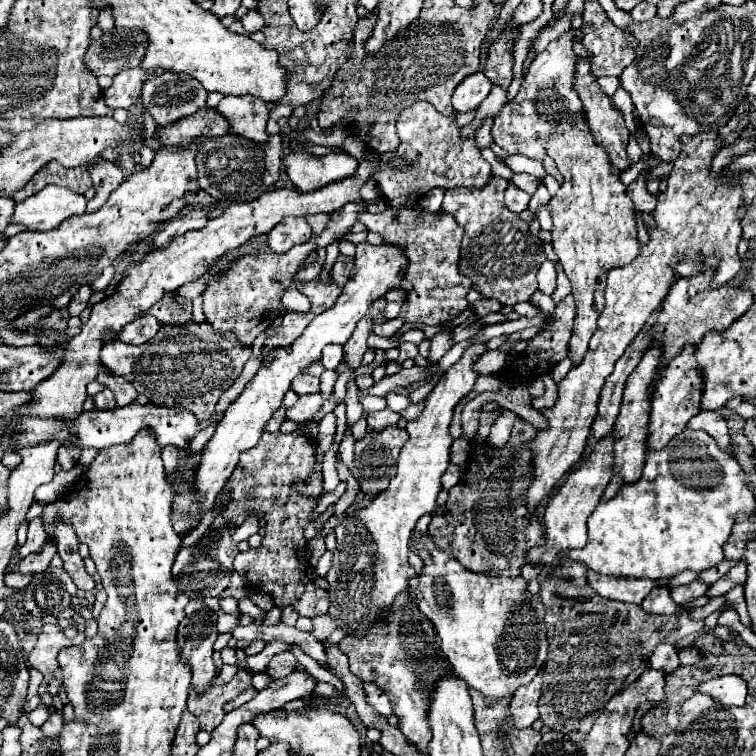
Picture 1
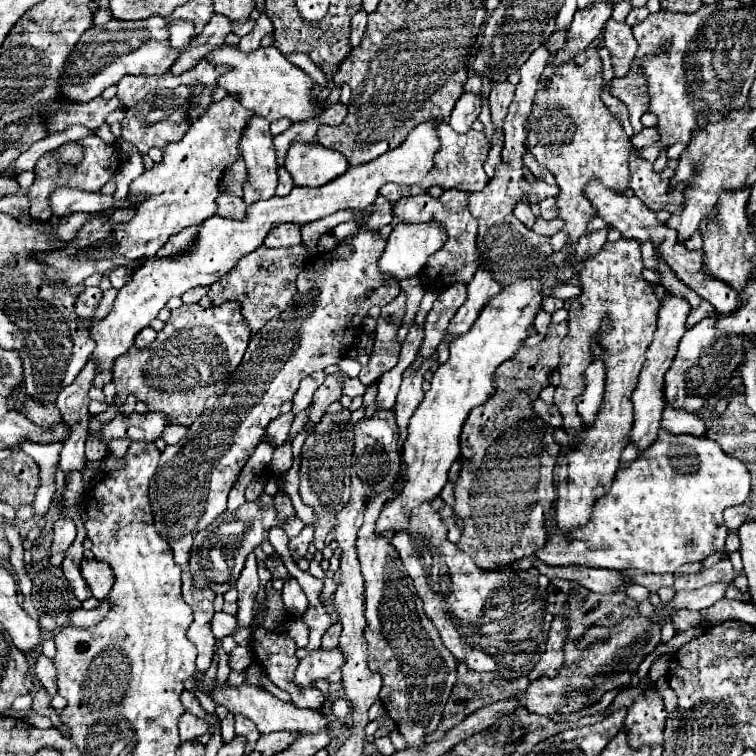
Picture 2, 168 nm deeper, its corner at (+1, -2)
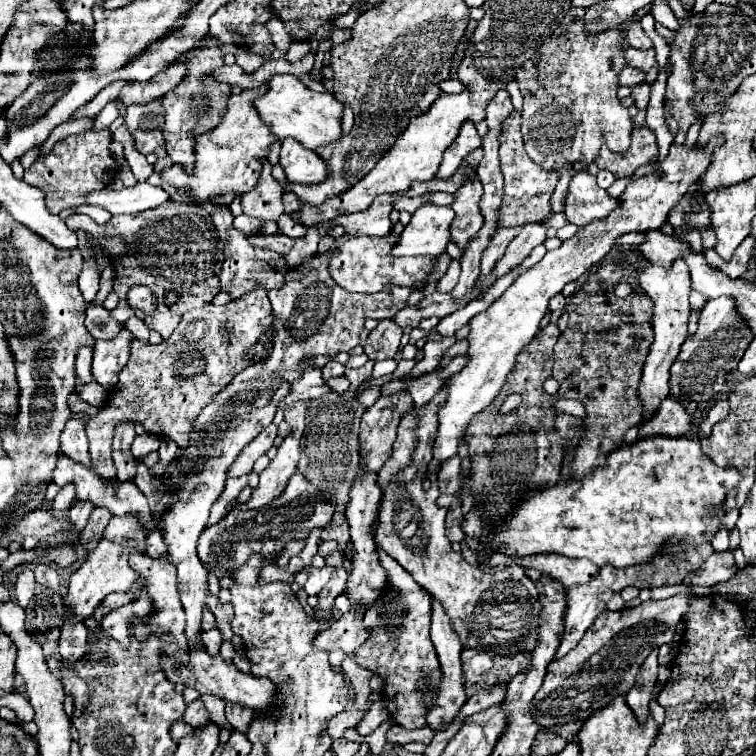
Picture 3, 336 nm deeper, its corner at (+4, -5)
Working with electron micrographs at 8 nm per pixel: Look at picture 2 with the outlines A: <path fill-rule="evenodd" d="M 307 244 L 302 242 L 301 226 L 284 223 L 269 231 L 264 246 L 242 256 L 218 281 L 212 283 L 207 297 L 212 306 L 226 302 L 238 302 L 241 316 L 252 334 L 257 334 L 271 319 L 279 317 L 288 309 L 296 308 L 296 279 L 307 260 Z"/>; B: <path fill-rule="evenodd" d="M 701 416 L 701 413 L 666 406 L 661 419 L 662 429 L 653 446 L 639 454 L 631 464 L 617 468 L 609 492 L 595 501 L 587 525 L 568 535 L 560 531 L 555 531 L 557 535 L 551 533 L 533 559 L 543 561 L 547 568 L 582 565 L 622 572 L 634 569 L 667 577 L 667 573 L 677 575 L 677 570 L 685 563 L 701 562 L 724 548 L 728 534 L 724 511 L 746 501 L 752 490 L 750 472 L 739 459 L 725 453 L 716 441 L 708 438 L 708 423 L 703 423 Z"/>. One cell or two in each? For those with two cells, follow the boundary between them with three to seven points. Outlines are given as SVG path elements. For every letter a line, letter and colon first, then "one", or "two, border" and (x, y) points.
A: two, border (301, 242), (276, 248), (264, 246)
B: two, border (662, 428), (677, 434), (687, 433), (707, 437)

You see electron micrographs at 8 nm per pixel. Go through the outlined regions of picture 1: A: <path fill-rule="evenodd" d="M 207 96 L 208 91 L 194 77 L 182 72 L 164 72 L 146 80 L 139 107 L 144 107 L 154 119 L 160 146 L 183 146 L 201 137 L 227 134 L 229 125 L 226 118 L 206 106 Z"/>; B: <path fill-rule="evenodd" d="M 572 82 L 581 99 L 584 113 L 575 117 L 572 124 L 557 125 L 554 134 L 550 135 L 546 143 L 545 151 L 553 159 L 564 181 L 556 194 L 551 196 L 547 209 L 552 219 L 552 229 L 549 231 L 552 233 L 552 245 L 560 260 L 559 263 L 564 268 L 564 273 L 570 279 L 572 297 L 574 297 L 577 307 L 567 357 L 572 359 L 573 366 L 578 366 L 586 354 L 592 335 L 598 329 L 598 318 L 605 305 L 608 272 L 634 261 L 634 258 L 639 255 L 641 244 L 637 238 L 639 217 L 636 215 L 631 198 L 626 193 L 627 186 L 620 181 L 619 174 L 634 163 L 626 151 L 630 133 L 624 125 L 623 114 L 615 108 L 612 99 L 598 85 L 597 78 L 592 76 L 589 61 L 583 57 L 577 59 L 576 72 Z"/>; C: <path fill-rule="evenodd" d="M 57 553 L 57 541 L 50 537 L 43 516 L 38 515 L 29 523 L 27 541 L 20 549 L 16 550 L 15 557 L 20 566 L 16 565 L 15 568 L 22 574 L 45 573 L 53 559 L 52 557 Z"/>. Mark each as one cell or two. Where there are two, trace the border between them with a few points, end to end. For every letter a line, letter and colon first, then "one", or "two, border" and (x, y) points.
A: two, border (205, 106), (171, 124), (156, 127)
B: two, border (584, 113), (594, 138), (605, 149), (611, 162), (619, 172)
C: two, border (50, 537), (38, 550), (30, 552), (18, 561)

